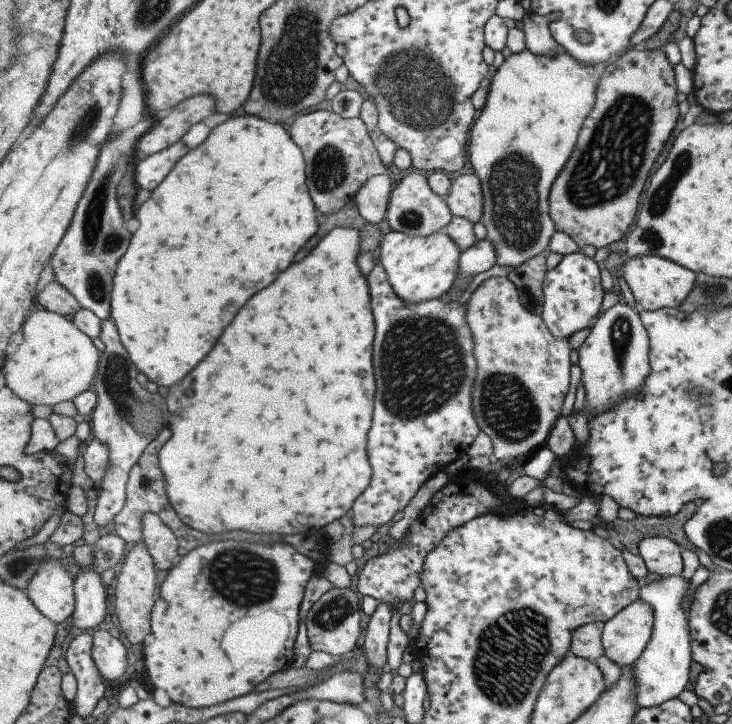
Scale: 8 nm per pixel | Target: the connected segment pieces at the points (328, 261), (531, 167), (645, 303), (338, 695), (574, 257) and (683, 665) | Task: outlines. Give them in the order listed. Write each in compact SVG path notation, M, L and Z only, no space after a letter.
M337 227L332 231L329 231L327 235L323 237L321 242L317 243L317 248L305 256L301 262L293 264L293 268L289 268L289 272L281 274L281 280L275 280L269 288L265 288L261 294L257 294L243 310L241 310L241 316L237 316L237 320L233 320L233 324L229 326L229 332L225 332L225 336L221 336L221 344L215 348L215 352L209 356L209 360L205 360L207 366L201 364L201 368L197 368L197 372L191 372L181 384L175 384L171 388L171 394L169 394L169 410L173 412L173 440L169 440L169 444L165 444L163 448L163 462L160 461L161 468L165 472L165 478L167 478L168 495L172 500L173 506L176 508L177 514L181 517L181 520L185 521L185 524L201 530L201 532L207 532L207 534L223 534L223 532L229 532L229 530L249 530L249 532L259 532L259 534L303 534L307 530L318 530L343 518L348 515L347 512L352 510L356 500L364 494L365 490L369 488L372 483L373 469L372 462L368 453L368 440L367 434L371 430L371 424L373 424L373 408L375 408L375 394L377 394L377 382L375 382L375 366L373 366L373 340L375 340L375 320L376 316L372 311L372 291L368 283L368 277L365 278L361 268L359 268L359 252L362 252L362 238L360 237L360 230L355 227Z
M525 48L520 53L511 53L505 62L496 69L491 83L489 85L488 101L485 108L481 111L481 116L478 116L477 122L473 125L472 143L469 144L469 158L474 172L480 176L484 189L484 215L481 220L485 228L487 228L487 235L485 238L489 239L491 243L496 246L498 254L498 265L519 267L520 264L527 263L528 260L539 256L540 254L547 254L551 236L555 235L556 224L552 219L550 213L550 194L551 186L555 182L555 178L559 176L559 172L565 168L565 164L569 162L577 140L579 140L579 132L584 128L584 122L588 116L592 114L592 110L596 106L598 97L598 84L600 83L601 66L593 66L582 63L576 57L571 56L567 51L564 53L557 53L556 55L540 55L531 52Z
M643 255L635 259L628 258L621 268L622 276L629 283L634 298L644 310L654 311L663 307L679 308L692 294L699 274L683 267L675 261L659 255Z
M343 671L331 675L321 684L306 691L299 690L293 696L296 700L319 699L339 704L361 704L366 700L364 676L355 671Z
M581 251L565 255L561 262L551 269L544 280L544 309L541 315L549 330L558 339L570 339L576 332L589 329L591 322L602 313L605 290L601 284L601 268Z
M682 575L661 578L658 582L641 586L641 598L653 607L653 634L643 656L633 662L633 674L638 682L637 700L641 707L656 707L679 694L689 686L691 672L692 632L689 611L684 609L689 580Z

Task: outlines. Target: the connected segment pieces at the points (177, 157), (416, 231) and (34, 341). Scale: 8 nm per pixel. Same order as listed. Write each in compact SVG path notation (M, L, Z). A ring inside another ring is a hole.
M179 141L164 151L139 159L134 167L139 189L154 191L189 151L187 144Z
M416 169L400 180L400 183L391 191L387 203L388 224L393 230L409 234L409 236L427 237L437 231L445 230L454 217L447 199L439 196L431 188L428 177L423 171Z
M44 308L34 311L33 316L26 320L19 348L2 365L6 384L17 396L31 404L54 408L56 404L73 401L82 392L93 388L100 370L100 358L101 352L93 344L92 337L65 316Z

